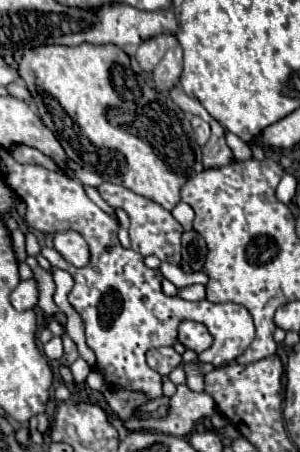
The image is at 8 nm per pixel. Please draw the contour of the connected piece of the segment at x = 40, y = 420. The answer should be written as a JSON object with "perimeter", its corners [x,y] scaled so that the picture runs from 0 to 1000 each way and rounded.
{"perimeter":[[[137,914],[103,925],[97,931],[100,954],[123,951],[140,960],[150,960],[150,956],[163,949],[163,942],[167,942],[167,936],[150,914]]]}

